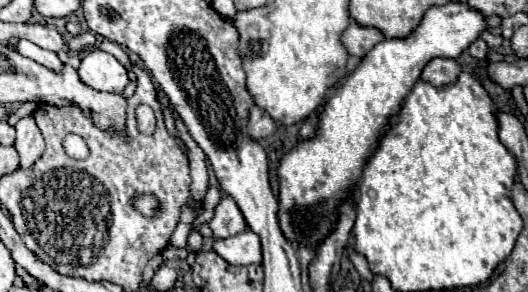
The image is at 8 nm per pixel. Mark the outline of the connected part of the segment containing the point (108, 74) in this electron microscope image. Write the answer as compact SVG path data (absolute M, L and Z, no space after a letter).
M98 48L84 54L78 74L84 80L84 84L102 92L122 94L122 90L130 82L126 76L126 68L112 54L106 54Z

